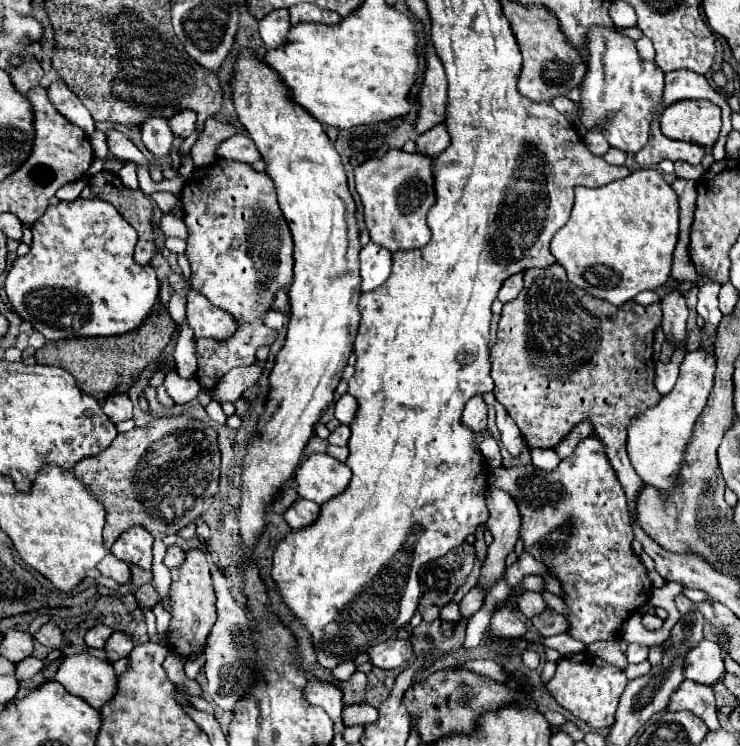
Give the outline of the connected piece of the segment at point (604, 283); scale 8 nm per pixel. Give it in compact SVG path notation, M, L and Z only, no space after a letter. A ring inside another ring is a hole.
M652 168L636 170L624 180L610 182L608 186L600 188L578 186L572 216L554 234L550 242L550 252L554 254L556 262L566 268L568 280L572 284L580 286L594 298L608 300L614 306L622 306L638 292L656 290L668 280L672 268L672 252L678 240L678 214L678 194L662 178L662 174Z

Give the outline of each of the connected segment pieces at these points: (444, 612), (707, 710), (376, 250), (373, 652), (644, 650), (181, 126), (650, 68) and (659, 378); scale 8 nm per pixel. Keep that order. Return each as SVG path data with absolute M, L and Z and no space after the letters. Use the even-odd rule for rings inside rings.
M449 603L444 606L440 612L441 621L459 622L461 619L459 606L457 603Z
M684 680L684 682L678 686L678 690L670 696L668 710L670 710L670 712L690 710L690 712L694 712L696 716L700 716L710 730L718 730L718 728L720 728L712 686L702 686L702 684Z
M370 242L360 250L360 290L370 292L378 288L388 276L392 268L392 252Z
M386 640L382 644L368 648L368 656L374 666L390 670L404 666L414 656L414 652L408 640Z
M628 644L626 658L630 664L640 664L648 658L648 650L650 650L650 646L646 646L646 644Z
M184 110L184 112L178 112L178 116L170 118L170 128L174 136L188 138L194 132L194 122L196 122L196 114L192 110Z
M590 28L586 58L586 76L580 84L580 114L586 130L598 130L604 134L612 148L626 154L636 154L650 136L652 114L658 108L664 92L664 72L654 64L638 56L632 38L608 28Z
M680 346L672 354L672 358L670 358L668 364L662 364L662 362L656 364L656 390L662 396L666 396L668 392L672 392L672 388L674 388L674 384L678 380L678 370L680 370L680 362L682 362L684 354L686 354L686 350Z

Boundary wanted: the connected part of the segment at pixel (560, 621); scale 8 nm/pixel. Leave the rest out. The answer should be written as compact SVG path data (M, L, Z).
M546 610L540 616L534 616L532 624L542 636L554 636L554 634L562 634L568 630L568 620L556 614L554 610Z

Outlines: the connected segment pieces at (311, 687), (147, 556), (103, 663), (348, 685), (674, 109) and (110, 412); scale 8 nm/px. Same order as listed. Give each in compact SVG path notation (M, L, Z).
M312 680L306 684L304 688L304 698L310 702L310 704L316 704L316 706L322 706L324 710L328 710L330 714L340 714L342 712L342 690L328 684L328 682L322 682L322 680Z
M132 526L116 544L112 546L112 554L118 560L124 560L128 564L138 564L146 570L152 568L152 542L154 538L140 526Z
M82 652L66 656L54 680L58 680L68 692L86 700L92 708L100 710L106 700L114 698L118 674L108 660L100 660L88 652Z
M356 670L348 682L342 682L340 688L344 690L344 706L354 702L364 702L364 688L366 688L366 674Z
M684 100L672 104L662 114L662 134L674 140L696 142L712 148L722 128L720 108L706 100Z
M128 394L110 396L108 400L104 400L102 410L112 422L122 422L122 420L130 420L132 418L132 402L130 402Z

